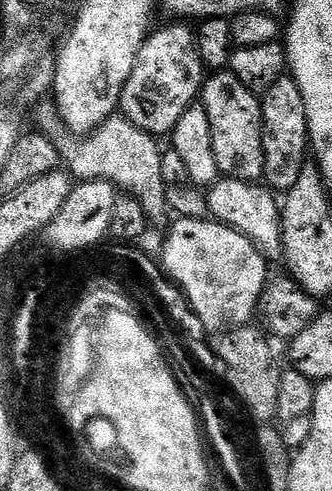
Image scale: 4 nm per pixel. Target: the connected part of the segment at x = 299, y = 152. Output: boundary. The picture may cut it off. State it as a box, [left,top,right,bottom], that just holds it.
[261,76,311,195]

